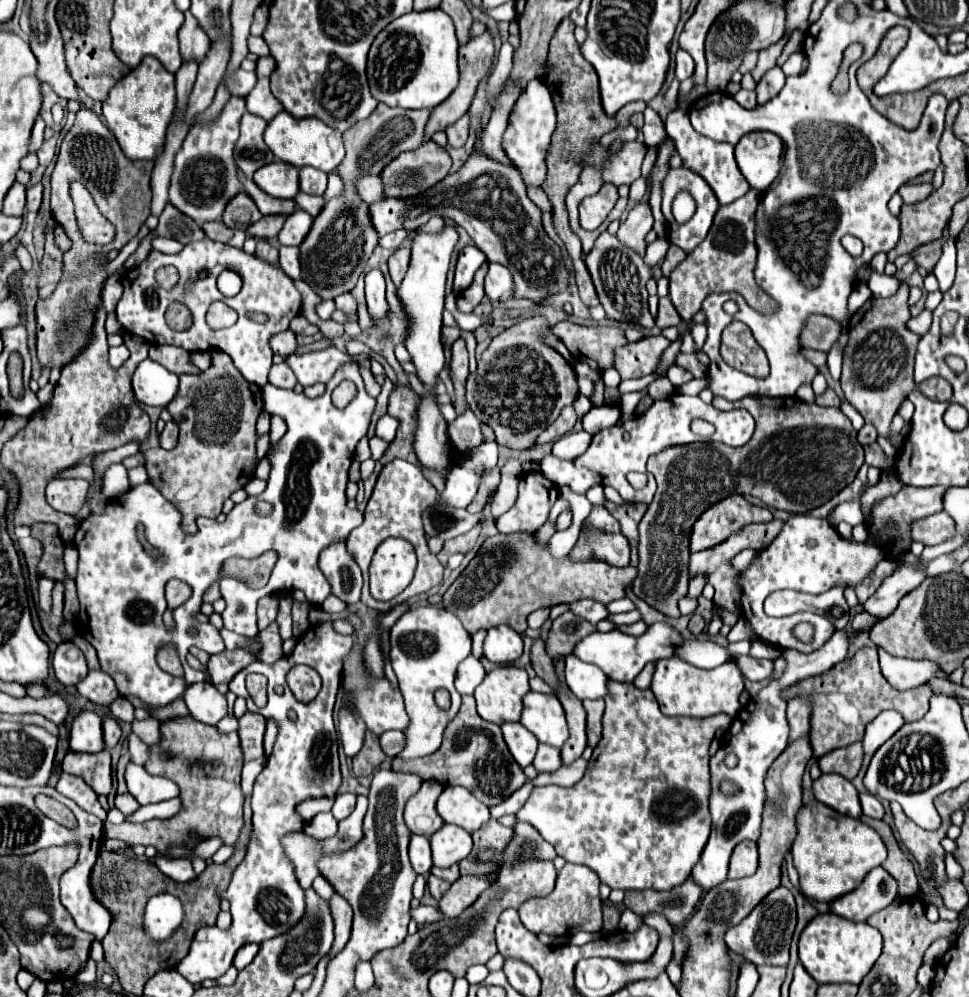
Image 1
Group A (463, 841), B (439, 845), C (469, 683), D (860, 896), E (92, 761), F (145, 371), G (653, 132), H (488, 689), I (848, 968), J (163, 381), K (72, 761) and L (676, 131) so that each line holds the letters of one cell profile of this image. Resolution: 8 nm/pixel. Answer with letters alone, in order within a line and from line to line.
A B
C
D
E K
F J
G
H
I
L

